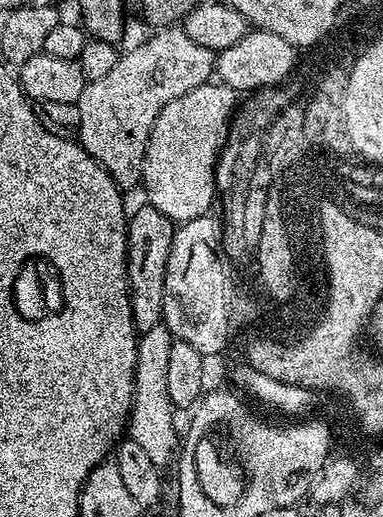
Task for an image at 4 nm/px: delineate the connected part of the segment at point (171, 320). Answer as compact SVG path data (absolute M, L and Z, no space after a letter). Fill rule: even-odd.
M206 214L199 218L191 218L178 223L173 233L173 241L171 242L171 258L167 258L167 278L163 282L163 323L167 330L170 331L174 340L188 342L191 346L195 346L195 350L199 350L201 355L206 358L212 358L212 356L220 357L231 339L231 296L227 291L227 260L221 248L221 229L222 223L220 219L213 214Z

